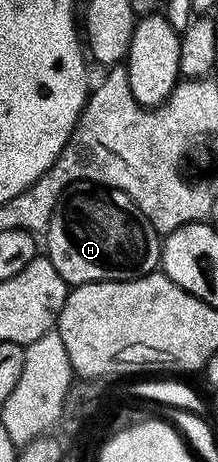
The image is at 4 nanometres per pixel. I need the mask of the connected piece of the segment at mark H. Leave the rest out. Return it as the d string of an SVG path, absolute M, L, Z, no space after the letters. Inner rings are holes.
M72 183L64 190L52 216L46 232L48 260L58 269L58 273L69 285L82 283L121 283L127 279L140 279L151 275L160 267L161 232L134 205L134 201L117 187L105 187L102 183Z

